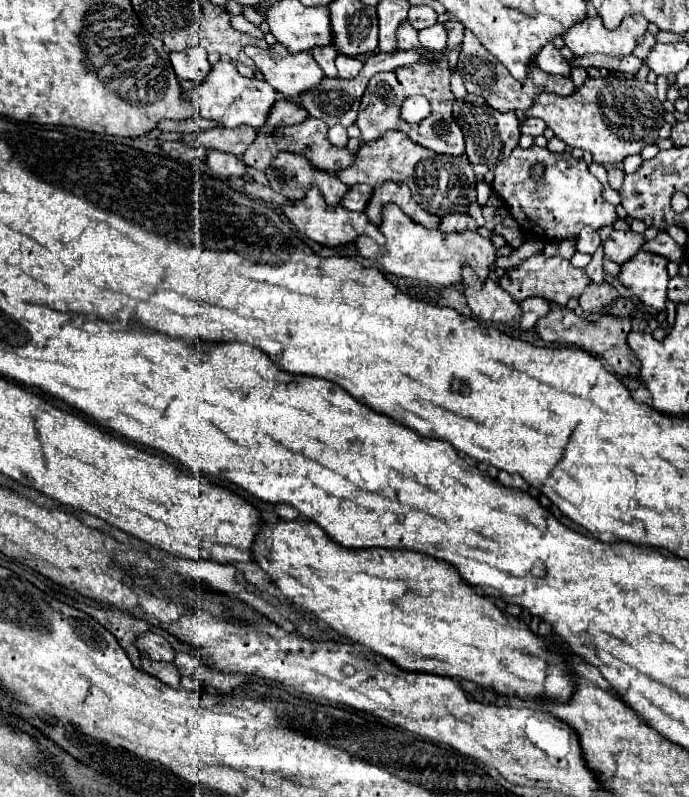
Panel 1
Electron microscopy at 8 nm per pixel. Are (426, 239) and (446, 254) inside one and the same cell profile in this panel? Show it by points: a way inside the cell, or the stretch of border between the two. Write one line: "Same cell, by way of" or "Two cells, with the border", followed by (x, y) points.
Same cell, by way of (437, 246)

